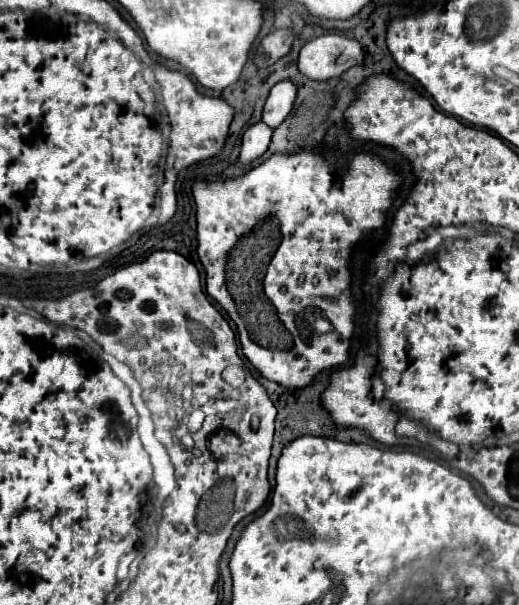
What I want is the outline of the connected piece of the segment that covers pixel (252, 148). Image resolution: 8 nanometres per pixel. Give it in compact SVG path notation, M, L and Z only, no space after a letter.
M255 122L251 124L245 134L243 134L243 140L241 140L241 164L249 164L253 162L255 158L259 158L261 154L265 154L265 150L269 148L269 142L271 142L271 134L273 134L273 128L267 126L265 122Z

